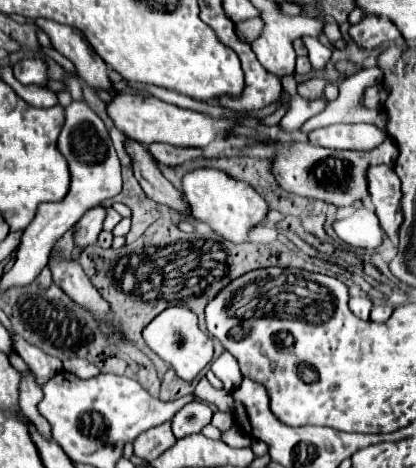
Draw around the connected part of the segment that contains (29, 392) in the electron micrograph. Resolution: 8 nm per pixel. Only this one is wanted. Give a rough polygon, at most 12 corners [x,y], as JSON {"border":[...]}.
{"border":[[30,369],[22,375],[20,409],[50,437],[48,421],[36,409],[42,399],[42,387],[36,383]]}

